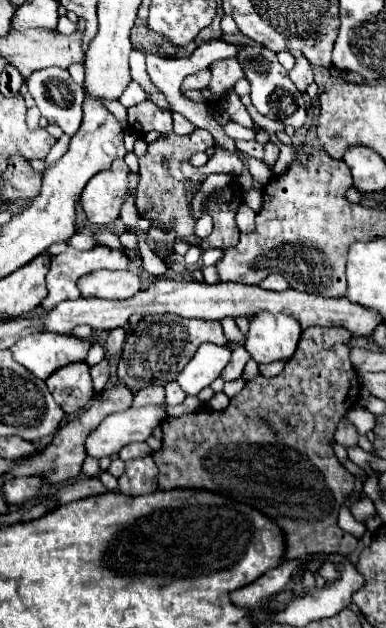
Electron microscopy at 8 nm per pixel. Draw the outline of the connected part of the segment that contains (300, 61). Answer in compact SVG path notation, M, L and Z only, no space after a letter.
M292 52L294 58L296 58L296 66L290 70L290 78L292 82L296 84L296 88L300 92L306 92L308 84L314 82L314 72L312 72L312 66L308 64L308 60L300 54L300 52Z

